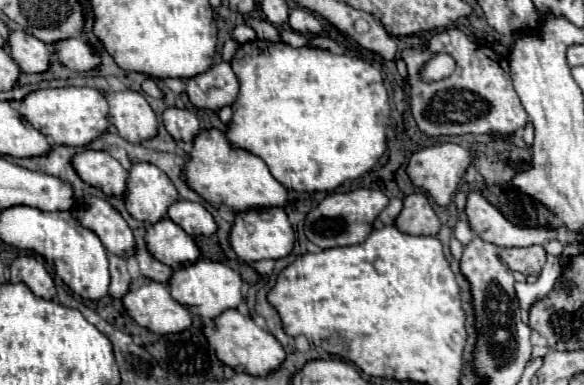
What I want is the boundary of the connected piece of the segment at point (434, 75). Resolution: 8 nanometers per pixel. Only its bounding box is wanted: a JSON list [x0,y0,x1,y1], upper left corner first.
[423,53,455,81]

